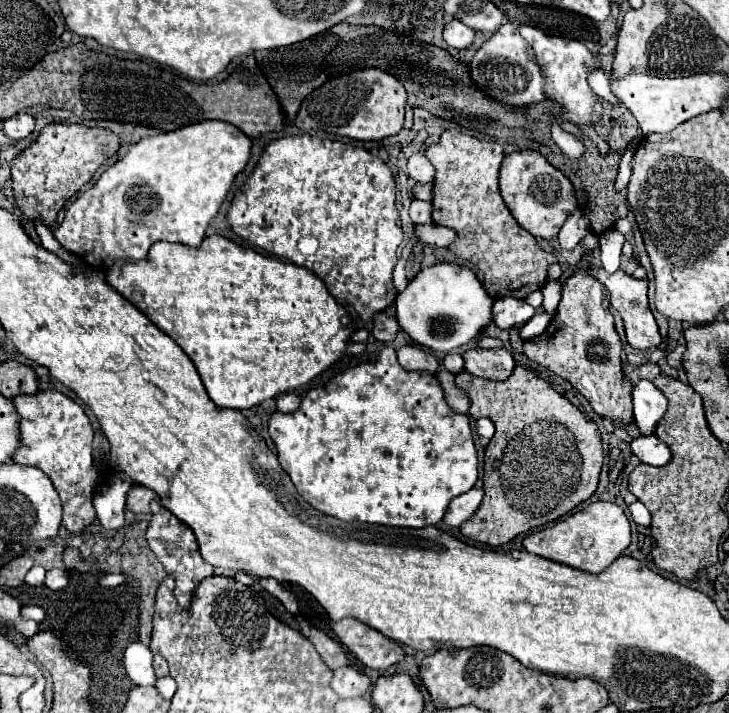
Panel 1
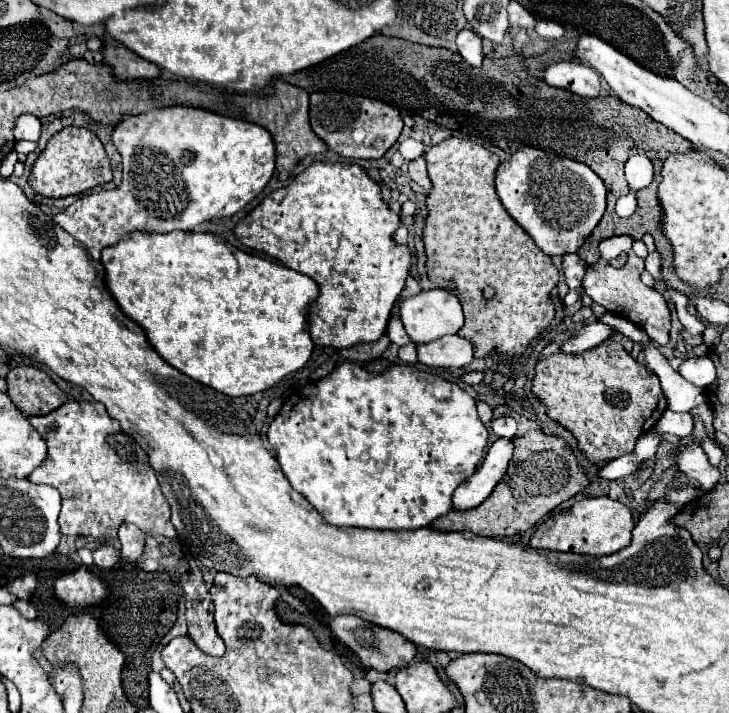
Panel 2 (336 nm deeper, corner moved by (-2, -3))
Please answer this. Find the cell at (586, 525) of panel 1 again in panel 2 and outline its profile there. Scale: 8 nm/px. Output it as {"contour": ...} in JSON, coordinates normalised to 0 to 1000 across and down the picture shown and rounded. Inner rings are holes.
{"contour":[[[807,697],[793,703],[785,717],[765,719],[746,731],[730,750],[727,767],[754,773],[785,773],[798,778],[837,778],[864,764],[864,745],[870,742],[870,725],[861,711],[837,697]]]}

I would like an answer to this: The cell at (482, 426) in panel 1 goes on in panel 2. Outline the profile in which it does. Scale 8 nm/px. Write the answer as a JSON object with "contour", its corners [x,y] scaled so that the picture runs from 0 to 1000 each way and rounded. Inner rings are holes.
{"contour":[[[686,585],[686,588],[678,588],[675,590],[675,604],[680,613],[694,613],[694,616],[702,616],[708,610],[708,590],[702,585]]]}

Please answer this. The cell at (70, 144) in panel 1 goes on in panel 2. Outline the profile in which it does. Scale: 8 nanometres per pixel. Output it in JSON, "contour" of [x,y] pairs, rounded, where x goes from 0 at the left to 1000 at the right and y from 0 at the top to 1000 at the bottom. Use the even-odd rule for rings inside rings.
{"contour":[[[88,178],[69,192],[63,209],[47,226],[38,251],[41,262],[58,276],[107,273],[148,254],[154,254],[154,237],[137,195],[129,187],[107,178]]]}

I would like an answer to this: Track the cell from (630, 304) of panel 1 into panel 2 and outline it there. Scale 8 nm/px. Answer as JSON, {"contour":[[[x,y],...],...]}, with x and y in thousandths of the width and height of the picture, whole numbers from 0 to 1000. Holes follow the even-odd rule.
{"contour":[[[845,331],[823,341],[823,366],[804,377],[804,386],[798,391],[798,403],[812,417],[812,422],[823,425],[831,436],[837,436],[842,442],[853,442],[853,445],[875,453],[881,461],[886,461],[886,467],[892,470],[892,475],[897,475],[897,481],[914,484],[916,467],[919,467],[919,433],[916,433],[911,417],[897,403],[886,403],[878,394],[878,383],[883,377],[883,363],[872,360],[870,355],[863,355],[870,339],[867,332],[864,334],[861,339],[861,331]],[[853,353],[861,355],[861,366],[856,374],[845,377],[845,374],[834,372],[837,365],[844,363]]]}

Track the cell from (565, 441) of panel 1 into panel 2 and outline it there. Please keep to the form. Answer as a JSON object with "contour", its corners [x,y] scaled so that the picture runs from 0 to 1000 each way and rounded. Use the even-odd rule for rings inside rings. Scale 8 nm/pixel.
{"contour":[[[727,604],[722,610],[708,610],[705,644],[694,661],[694,672],[678,683],[672,700],[658,705],[645,717],[620,714],[609,725],[598,728],[590,739],[601,745],[645,745],[661,753],[705,753],[730,742],[743,731],[757,714],[779,703],[790,691],[801,689],[809,675],[801,655],[793,649],[787,633],[774,613],[752,610],[743,604]]]}

